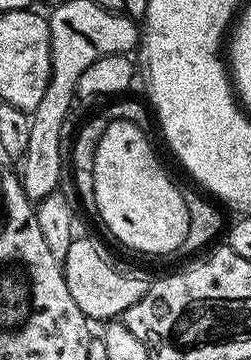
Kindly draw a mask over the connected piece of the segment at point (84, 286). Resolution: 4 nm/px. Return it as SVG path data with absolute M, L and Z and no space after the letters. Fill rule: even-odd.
M75 237L72 245L68 245L68 253L60 262L68 285L68 293L72 293L72 301L80 305L80 313L84 313L87 320L117 320L125 316L127 309L136 305L136 301L140 301L140 297L144 297L146 292L147 284L117 271L113 261L102 252L101 245L94 239Z

